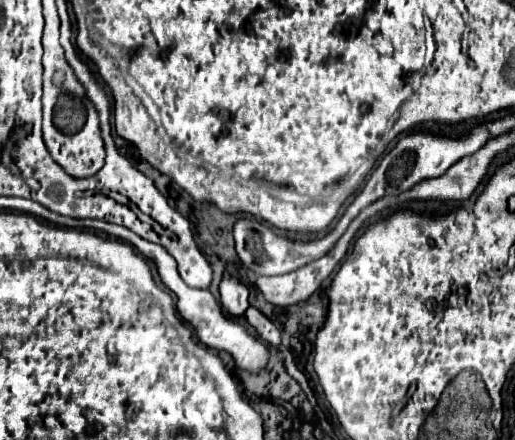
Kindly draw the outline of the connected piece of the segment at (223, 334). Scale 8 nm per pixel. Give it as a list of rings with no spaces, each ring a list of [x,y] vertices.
[[[17,198],[17,212],[33,214],[33,216],[45,218],[45,220],[49,220],[49,222],[53,222],[53,224],[59,224],[59,226],[105,232],[105,234],[109,234],[109,236],[115,236],[115,238],[119,238],[119,240],[123,240],[123,242],[135,246],[145,258],[153,260],[153,262],[159,266],[159,276],[163,278],[165,286],[167,286],[169,290],[173,290],[175,296],[177,296],[177,310],[179,310],[179,314],[181,314],[187,322],[193,324],[193,328],[197,330],[197,338],[199,338],[205,346],[209,346],[209,348],[219,348],[219,350],[229,352],[229,354],[233,356],[237,368],[241,368],[241,370],[245,370],[245,372],[261,374],[261,372],[267,370],[267,364],[269,364],[269,350],[267,350],[267,346],[265,346],[259,338],[251,336],[251,334],[247,332],[247,328],[243,328],[235,318],[229,318],[229,316],[223,312],[223,308],[217,304],[217,300],[213,298],[213,294],[211,294],[209,290],[189,288],[189,286],[181,280],[181,276],[179,276],[179,272],[177,272],[177,262],[175,262],[175,258],[173,258],[163,246],[153,244],[153,242],[147,242],[147,240],[143,240],[141,236],[137,236],[137,234],[133,234],[131,230],[127,230],[127,228],[123,228],[123,226],[117,226],[117,224],[109,224],[109,222],[101,222],[101,220],[75,220],[75,218],[69,218],[69,216],[61,216],[61,214],[51,212],[49,208],[41,206],[41,204],[33,202],[33,200],[27,200],[27,198]]]

